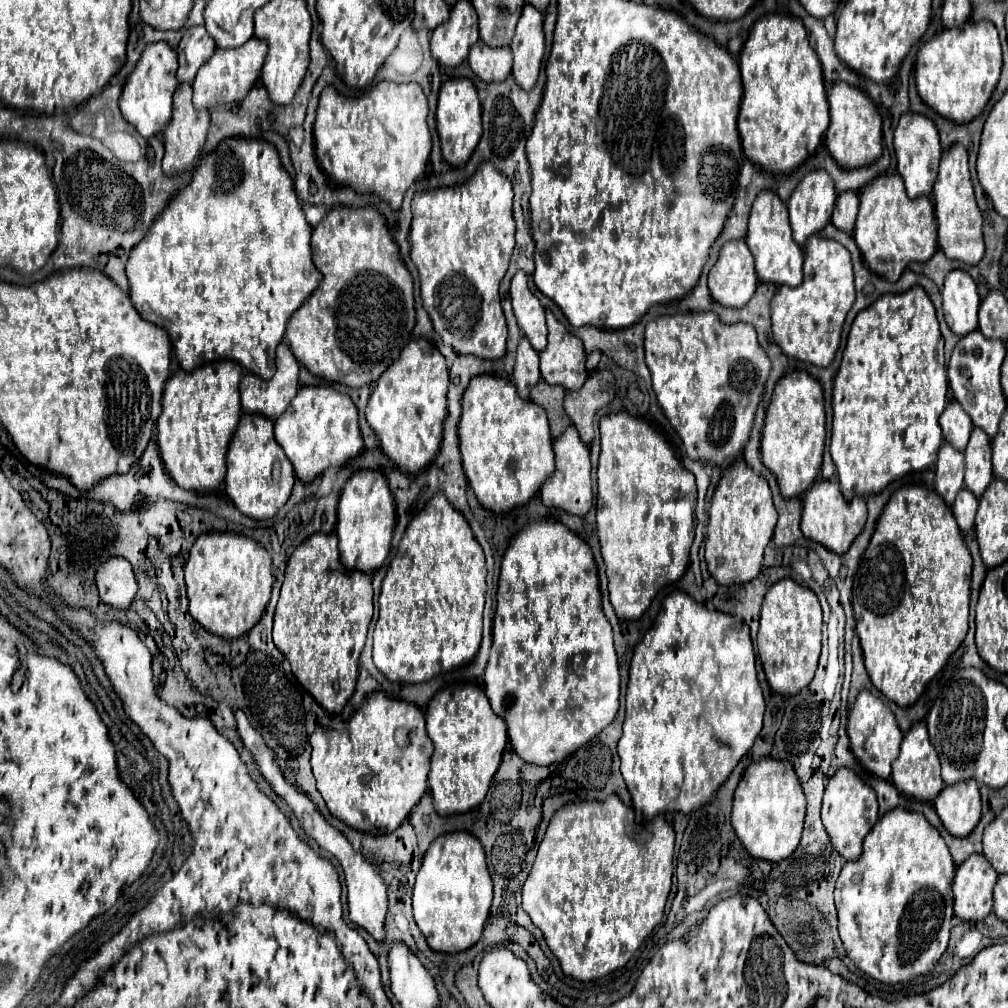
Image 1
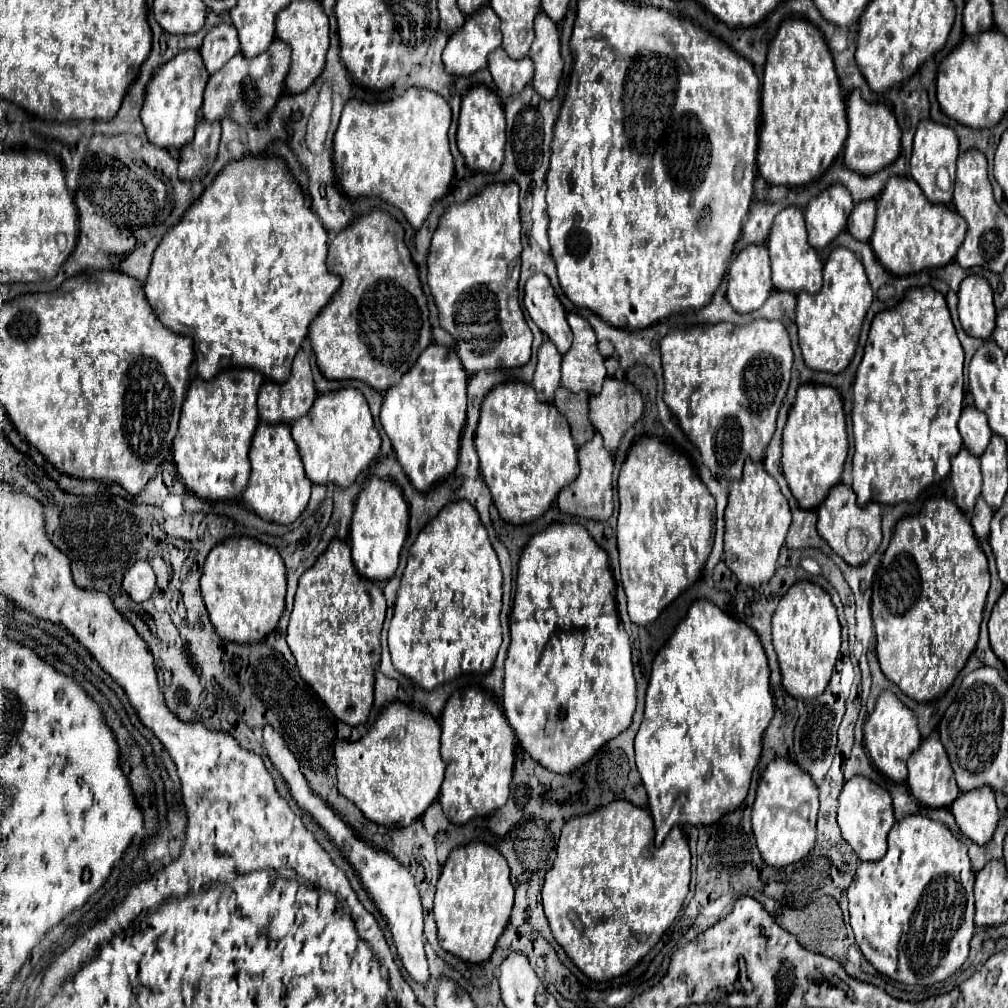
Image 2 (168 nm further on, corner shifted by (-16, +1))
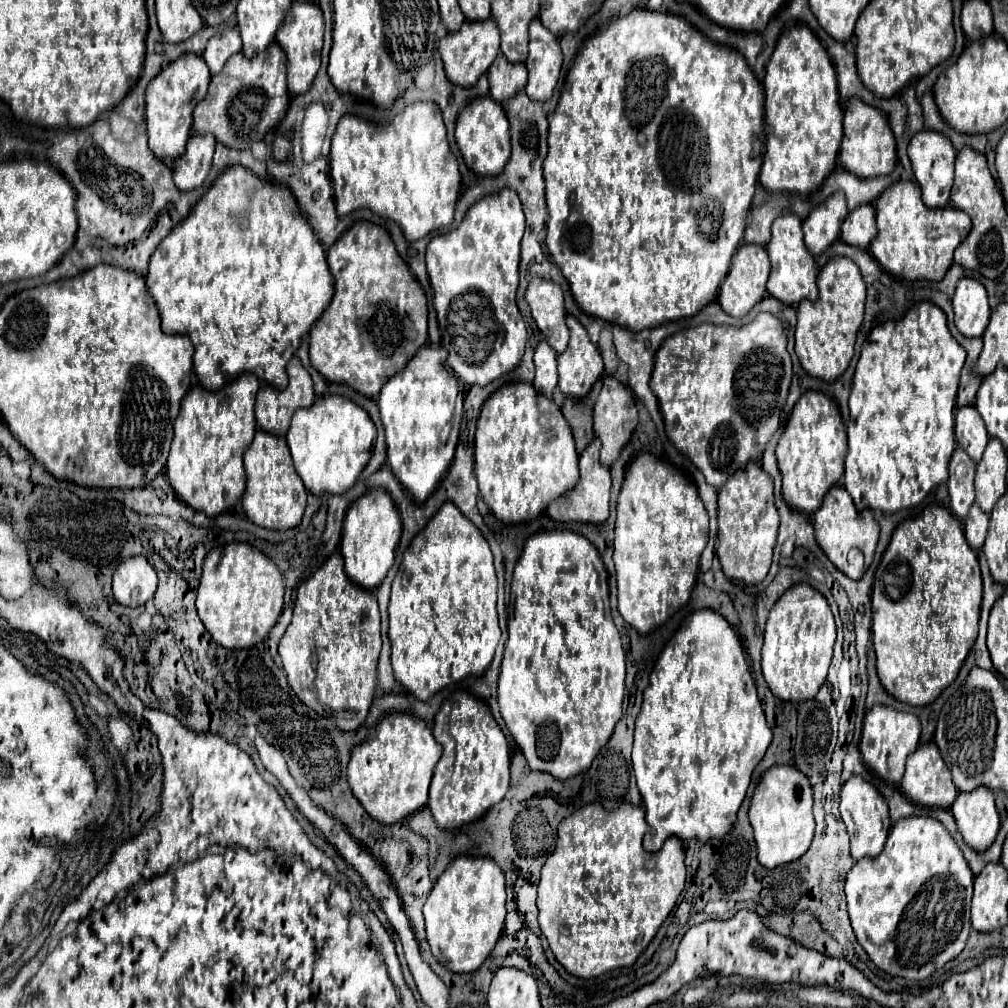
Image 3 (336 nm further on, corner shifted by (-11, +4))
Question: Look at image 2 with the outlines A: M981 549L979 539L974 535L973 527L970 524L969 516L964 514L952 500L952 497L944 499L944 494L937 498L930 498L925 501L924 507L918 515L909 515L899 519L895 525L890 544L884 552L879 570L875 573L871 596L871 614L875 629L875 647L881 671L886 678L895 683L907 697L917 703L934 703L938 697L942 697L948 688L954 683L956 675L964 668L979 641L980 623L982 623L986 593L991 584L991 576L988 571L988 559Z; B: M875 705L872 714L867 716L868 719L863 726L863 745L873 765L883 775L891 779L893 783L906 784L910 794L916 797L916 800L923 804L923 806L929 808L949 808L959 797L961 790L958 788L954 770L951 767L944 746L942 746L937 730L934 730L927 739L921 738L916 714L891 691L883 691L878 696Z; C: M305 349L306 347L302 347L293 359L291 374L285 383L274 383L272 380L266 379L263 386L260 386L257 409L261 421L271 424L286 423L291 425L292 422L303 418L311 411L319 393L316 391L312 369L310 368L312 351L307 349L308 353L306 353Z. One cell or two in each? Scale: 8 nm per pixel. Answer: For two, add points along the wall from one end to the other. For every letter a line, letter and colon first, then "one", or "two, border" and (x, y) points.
A: one
B: two, border (923, 739), (918, 748), (907, 759), (908, 773), (906, 783)
C: one

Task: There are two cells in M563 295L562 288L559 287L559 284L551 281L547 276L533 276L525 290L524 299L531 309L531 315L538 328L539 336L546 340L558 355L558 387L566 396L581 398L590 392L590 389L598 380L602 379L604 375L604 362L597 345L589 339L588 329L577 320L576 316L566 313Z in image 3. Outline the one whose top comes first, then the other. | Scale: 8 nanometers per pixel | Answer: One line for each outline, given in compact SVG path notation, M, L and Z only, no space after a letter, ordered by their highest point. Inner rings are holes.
M533 276L525 290L525 302L538 328L539 336L559 355L565 352L570 339L566 325L562 288L547 276Z
M566 315L570 339L565 352L557 356L558 387L566 396L581 398L590 392L592 386L604 375L604 362L597 345L589 339L588 329L574 315Z

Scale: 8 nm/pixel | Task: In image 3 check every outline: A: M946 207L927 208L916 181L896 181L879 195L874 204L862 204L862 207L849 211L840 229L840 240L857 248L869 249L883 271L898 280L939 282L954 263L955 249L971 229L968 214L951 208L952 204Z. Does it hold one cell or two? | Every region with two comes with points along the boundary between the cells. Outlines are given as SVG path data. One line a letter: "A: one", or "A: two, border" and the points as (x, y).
A: two, border (873, 204), (875, 234), (870, 240), (868, 248)

